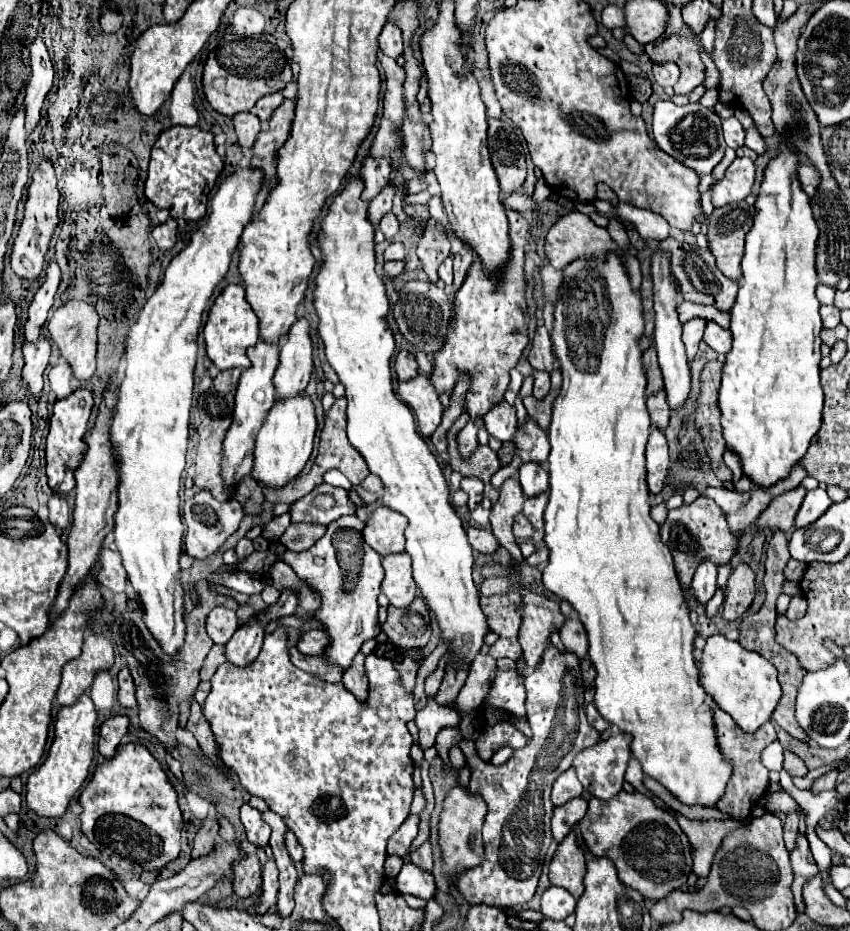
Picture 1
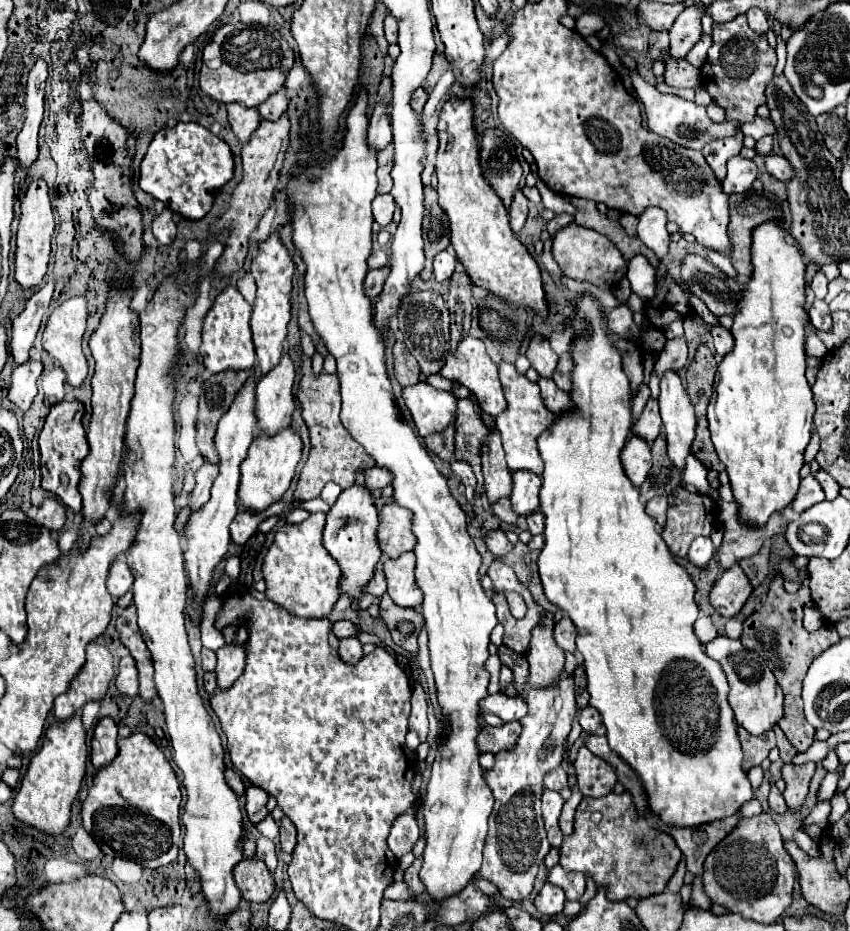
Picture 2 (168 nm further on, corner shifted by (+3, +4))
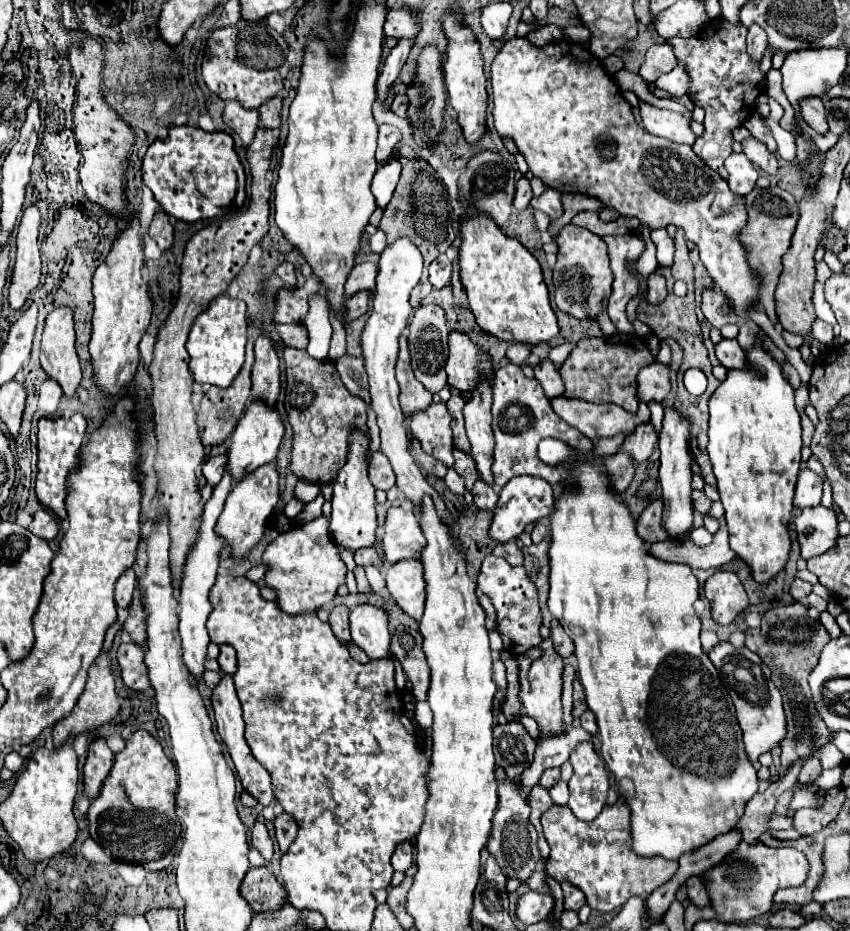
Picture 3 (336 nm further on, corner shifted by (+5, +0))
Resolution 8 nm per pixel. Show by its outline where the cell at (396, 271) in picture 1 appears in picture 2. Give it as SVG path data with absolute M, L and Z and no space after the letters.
M385 266L385 268L377 268L377 270L369 270L369 272L367 272L363 286L365 286L365 294L367 294L369 298L375 300L375 298L381 294L383 282L385 282L387 274L389 274L389 268L387 268L387 266Z

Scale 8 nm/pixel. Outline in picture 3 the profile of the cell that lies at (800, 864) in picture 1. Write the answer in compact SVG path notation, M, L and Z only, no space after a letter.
M811 756L809 762L805 762L805 766L801 768L801 774L799 774L799 784L805 786L805 784L811 784L817 776L821 774L821 764L819 764L819 758L817 756Z

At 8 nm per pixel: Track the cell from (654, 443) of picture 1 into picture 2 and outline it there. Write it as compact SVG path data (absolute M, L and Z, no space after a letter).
M631 436L627 446L623 446L621 464L627 478L633 482L633 486L639 488L651 470L651 446L643 438Z

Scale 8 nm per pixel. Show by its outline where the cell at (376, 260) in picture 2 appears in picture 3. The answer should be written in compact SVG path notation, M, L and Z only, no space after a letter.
M361 262L361 264L357 264L351 270L349 278L347 278L347 286L345 286L347 296L351 296L351 294L355 294L359 290L367 290L367 288L373 290L375 276L377 276L377 264L373 264L373 262Z

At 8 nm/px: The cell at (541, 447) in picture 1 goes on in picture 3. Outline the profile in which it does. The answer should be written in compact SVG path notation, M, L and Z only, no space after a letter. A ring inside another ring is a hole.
M509 364L499 370L495 370L495 382L493 382L493 432L495 432L495 454L493 454L493 476L497 486L505 486L515 476L539 476L547 480L553 488L559 488L559 482L567 478L569 468L567 466L549 466L539 460L537 456L537 444L547 438L561 438L563 442L569 442L573 448L577 448L581 454L589 452L593 448L593 442L585 438L579 430L571 428L567 422L563 422L557 414L553 414L549 406L549 398L545 398L545 392L541 384L533 378L525 378L521 372L521 366ZM511 406L519 406L519 416L509 414Z

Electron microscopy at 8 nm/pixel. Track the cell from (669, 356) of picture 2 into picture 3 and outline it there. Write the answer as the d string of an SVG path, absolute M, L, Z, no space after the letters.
M655 360L651 366L645 366L637 376L639 400L643 400L643 402L649 402L649 400L663 402L665 396L671 390L669 374L671 374L669 364L661 364L661 362Z

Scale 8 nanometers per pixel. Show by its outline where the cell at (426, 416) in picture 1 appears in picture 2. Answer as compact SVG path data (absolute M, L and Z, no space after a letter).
M431 384L403 388L403 400L409 408L419 436L443 432L455 420L455 396L437 390Z

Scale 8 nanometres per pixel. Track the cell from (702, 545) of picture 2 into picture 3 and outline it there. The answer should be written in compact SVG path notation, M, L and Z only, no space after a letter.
M697 528L697 530L693 530L691 534L689 534L689 538L691 538L691 542L693 544L697 544L697 546L707 546L707 544L711 544L711 534L705 530L705 528Z

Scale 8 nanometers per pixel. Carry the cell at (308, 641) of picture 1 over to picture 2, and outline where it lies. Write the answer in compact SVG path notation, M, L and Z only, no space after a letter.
M341 620L341 622L335 622L335 624L333 624L333 632L335 632L337 638L347 638L347 636L359 636L361 628L359 628L359 624L355 624L355 622Z

